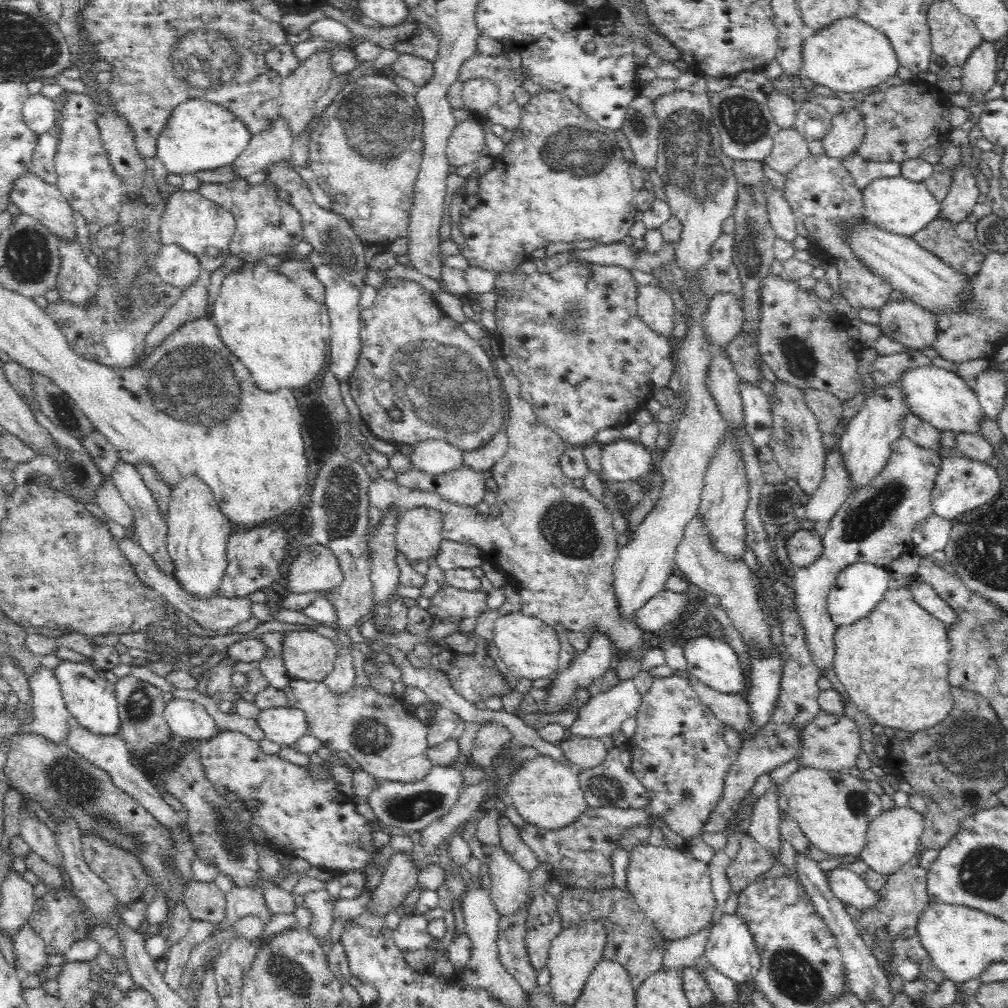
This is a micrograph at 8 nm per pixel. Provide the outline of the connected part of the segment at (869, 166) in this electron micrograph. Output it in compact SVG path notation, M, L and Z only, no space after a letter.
M857 150L841 159L844 166L851 172L856 186L863 190L874 180L884 177L898 177L902 174L900 162L872 161L863 157Z

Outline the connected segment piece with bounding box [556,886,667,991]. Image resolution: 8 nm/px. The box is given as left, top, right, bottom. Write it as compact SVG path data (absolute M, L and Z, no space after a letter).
M567 886L556 896L556 911L562 931L582 925L584 921L600 923L606 929L607 942L600 960L616 961L628 971L634 990L662 966L664 944L667 939L657 929L656 923L646 920L632 893L612 886L610 888L580 888Z

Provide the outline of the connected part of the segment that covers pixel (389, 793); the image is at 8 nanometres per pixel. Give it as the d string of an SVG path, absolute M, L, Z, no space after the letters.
M432 765L430 772L422 780L414 782L378 780L366 800L382 824L402 828L406 832L422 831L435 820L450 813L461 795L462 782L464 780L460 773L460 767Z

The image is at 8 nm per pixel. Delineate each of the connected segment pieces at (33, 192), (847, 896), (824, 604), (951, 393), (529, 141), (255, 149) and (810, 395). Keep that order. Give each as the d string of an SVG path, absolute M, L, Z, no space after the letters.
M31 169L13 183L10 201L61 238L77 238L73 209L57 184L48 184Z
M845 866L835 867L826 872L828 886L843 903L856 908L872 908L876 906L878 892L870 889L862 876L850 871Z
M900 436L893 444L892 454L883 472L876 476L871 485L852 493L836 510L834 518L829 522L828 530L822 535L823 548L818 558L805 568L795 568L793 577L795 605L798 614L802 617L808 648L811 650L814 663L820 669L820 673L823 674L824 670L832 670L835 658L834 636L838 625L830 616L827 598L838 573L855 562L871 562L888 568L892 560L896 560L902 554L910 554L913 550L912 531L919 522L933 514L930 494L932 494L936 473L940 469L942 460L936 451L922 448L909 438Z
M932 364L916 366L902 372L897 384L904 393L904 401L908 408L938 430L978 432L980 416L984 412L971 385L958 375L956 370L948 371Z
M540 91L536 93L524 106L521 107L521 121L513 131L513 137L505 144L503 151L493 157L492 166L478 176L480 190L478 194L467 195L462 202L460 232L465 239L464 257L470 263L470 267L488 270L496 274L515 271L522 263L532 259L532 253L538 249L546 249L552 243L574 243L581 241L595 241L596 244L610 245L623 243L624 238L629 236L632 226L635 224L635 216L638 208L635 204L633 183L628 171L633 168L618 146L615 131L601 127L595 120L586 116L570 99L565 98L562 93L552 91Z
M280 116L269 129L250 139L248 146L230 164L230 169L234 173L235 180L246 181L254 172L264 170L264 166L278 162L282 158L293 162L292 131Z
M804 389L802 395L806 401L806 407L816 415L820 432L833 433L833 430L841 423L843 402L828 391Z

